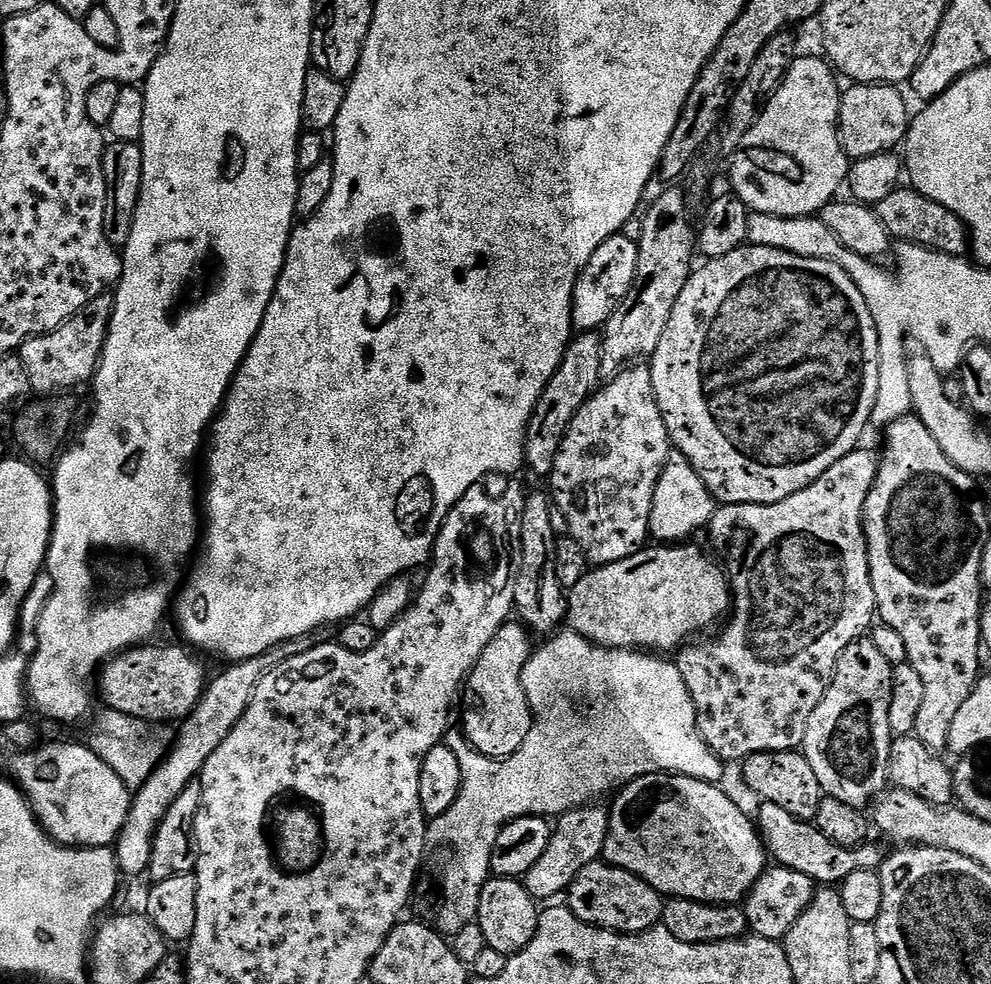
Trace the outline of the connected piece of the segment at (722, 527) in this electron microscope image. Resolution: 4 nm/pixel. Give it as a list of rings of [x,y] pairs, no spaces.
[[[860,446],[856,451],[838,458],[838,462],[834,462],[834,466],[830,466],[830,470],[826,470],[826,474],[819,476],[810,486],[798,490],[798,494],[790,494],[790,498],[782,498],[782,502],[777,504],[725,504],[717,507],[716,513],[712,515],[707,531],[712,532],[713,546],[720,548],[721,554],[728,559],[726,568],[730,573],[730,592],[734,597],[734,603],[730,608],[730,619],[723,625],[725,626],[724,633],[717,640],[708,640],[705,644],[698,645],[697,648],[681,647],[674,663],[682,674],[682,682],[686,682],[686,690],[690,690],[698,730],[706,746],[719,760],[742,762],[750,754],[797,751],[806,738],[806,726],[810,726],[810,714],[818,710],[818,702],[822,702],[834,678],[838,658],[846,650],[846,646],[861,639],[877,619],[874,586],[868,565],[868,539],[864,533],[864,507],[866,500],[870,498],[870,490],[874,486],[879,469],[880,462],[877,453],[867,452],[864,446]]]

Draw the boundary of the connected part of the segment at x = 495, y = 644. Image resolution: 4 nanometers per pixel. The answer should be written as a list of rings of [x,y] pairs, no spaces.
[[[509,622],[504,624],[490,638],[490,646],[482,650],[482,658],[472,668],[466,681],[466,700],[468,696],[468,713],[464,716],[464,732],[467,743],[471,744],[476,751],[486,754],[495,760],[504,760],[522,747],[532,729],[532,707],[528,701],[528,695],[524,689],[524,667],[532,657],[534,651],[533,637],[529,629],[520,622]]]

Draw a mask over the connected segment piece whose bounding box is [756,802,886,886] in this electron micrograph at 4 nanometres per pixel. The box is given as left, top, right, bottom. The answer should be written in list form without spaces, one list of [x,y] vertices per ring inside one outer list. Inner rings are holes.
[[[762,802],[756,813],[757,831],[764,843],[765,851],[779,866],[806,874],[807,877],[822,886],[836,886],[843,883],[846,877],[855,870],[870,869],[875,871],[883,864],[885,851],[880,850],[873,842],[865,842],[856,848],[838,846],[826,838],[815,823],[795,819],[782,806]]]

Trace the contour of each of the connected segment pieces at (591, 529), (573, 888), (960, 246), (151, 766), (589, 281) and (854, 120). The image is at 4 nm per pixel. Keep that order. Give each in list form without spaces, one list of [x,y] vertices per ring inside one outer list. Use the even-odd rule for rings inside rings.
[[[633,363],[617,376],[611,377],[596,389],[582,410],[574,414],[574,422],[570,422],[566,438],[562,438],[562,446],[552,467],[550,492],[555,507],[568,520],[570,535],[576,539],[578,546],[582,546],[589,565],[622,562],[622,558],[630,558],[649,543],[648,523],[654,490],[668,465],[669,451],[666,422],[656,401],[652,369],[647,363]]]
[[[598,859],[574,878],[566,893],[566,907],[582,922],[607,928],[609,932],[639,934],[649,932],[664,919],[665,897],[655,892],[640,876]]]
[[[911,186],[895,188],[886,198],[882,198],[882,202],[874,205],[874,210],[893,241],[917,244],[947,256],[969,255],[970,237],[962,218],[958,218],[954,210],[946,210],[946,206],[938,206],[938,202],[926,198]]]
[[[109,707],[103,711],[100,716],[99,751],[129,790],[141,788],[168,755],[174,743],[173,729],[162,724],[150,724],[142,718],[132,718]]]
[[[628,234],[606,238],[606,242],[602,242],[602,246],[598,246],[598,250],[594,250],[590,262],[586,262],[586,266],[580,271],[580,277],[576,280],[576,289],[572,295],[573,329],[577,333],[595,332],[603,329],[610,314],[614,314],[614,310],[622,302],[622,298],[626,298],[626,294],[630,294],[630,286],[634,286],[634,274],[637,270],[638,246],[636,240],[633,237],[628,237]]]
[[[853,83],[848,87],[843,89],[840,98],[840,141],[849,161],[899,149],[910,123],[910,111],[901,89],[891,84]]]

